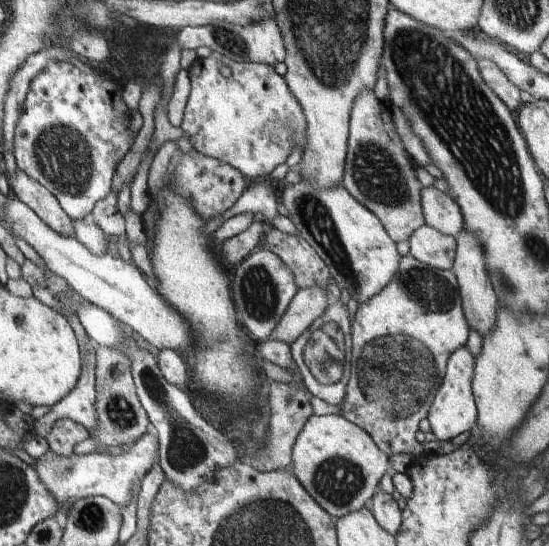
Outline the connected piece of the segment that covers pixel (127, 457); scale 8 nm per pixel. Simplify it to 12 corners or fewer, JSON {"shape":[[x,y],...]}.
{"shape":[[152,430],[123,451],[36,460],[61,506],[101,495],[120,508],[157,464]]}

